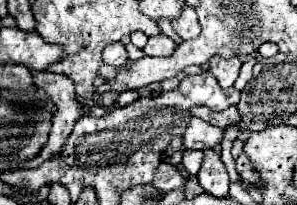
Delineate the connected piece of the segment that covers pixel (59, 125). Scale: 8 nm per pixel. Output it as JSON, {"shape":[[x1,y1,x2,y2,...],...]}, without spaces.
{"shape":[[31,71,35,76,35,84,53,100,57,106,57,112,53,116,53,126,49,132,49,142,43,146,43,150,33,158,20,162,18,168,30,169,37,168,55,154,61,152,61,146,67,138,67,134,73,130,73,124,81,118,79,110,83,108,81,102,77,100,75,94,75,82,67,78,65,74,55,74,55,72]]}

